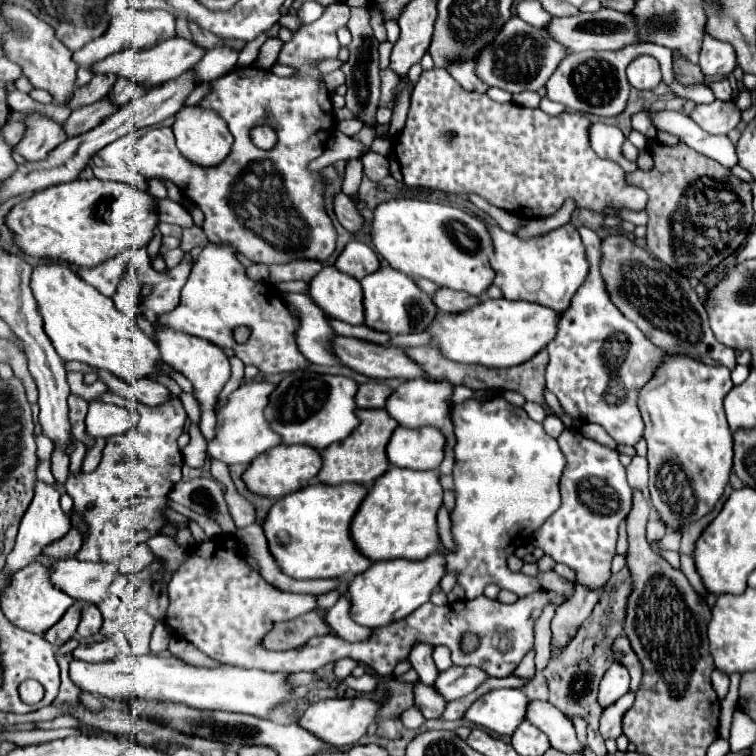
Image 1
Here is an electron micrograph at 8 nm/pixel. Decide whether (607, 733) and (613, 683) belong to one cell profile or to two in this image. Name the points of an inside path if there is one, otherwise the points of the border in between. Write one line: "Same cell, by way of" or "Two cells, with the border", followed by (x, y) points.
Two cells, with the border (603, 709), (615, 704), (629, 691)

